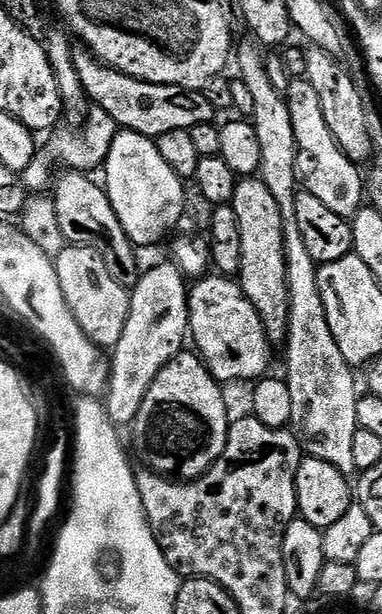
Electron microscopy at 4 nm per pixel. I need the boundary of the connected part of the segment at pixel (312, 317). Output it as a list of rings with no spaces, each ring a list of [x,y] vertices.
[[[249,42],[235,49],[234,64],[240,67],[239,79],[246,82],[246,90],[254,97],[254,110],[250,122],[258,136],[258,147],[262,150],[259,180],[270,190],[282,214],[284,227],[284,258],[286,264],[286,282],[288,283],[288,335],[286,349],[288,348],[288,373],[286,379],[290,386],[290,399],[292,403],[291,431],[296,433],[303,451],[307,455],[318,458],[322,462],[330,462],[340,473],[352,478],[357,475],[354,466],[354,434],[356,433],[356,376],[353,365],[342,358],[342,350],[338,350],[338,342],[334,342],[334,334],[330,334],[330,326],[326,322],[326,310],[316,285],[316,269],[318,265],[310,254],[306,254],[306,246],[302,243],[302,234],[298,230],[298,218],[294,218],[294,198],[298,191],[296,178],[296,139],[294,138],[294,124],[290,122],[288,101],[278,90],[274,90],[270,78],[267,77],[265,57],[260,56],[261,49],[255,43]]]

